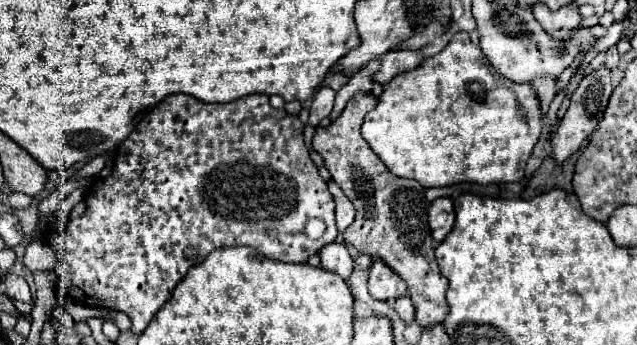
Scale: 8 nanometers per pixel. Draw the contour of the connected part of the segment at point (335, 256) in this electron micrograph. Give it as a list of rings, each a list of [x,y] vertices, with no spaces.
[[[331,242],[325,248],[319,250],[321,256],[321,266],[329,272],[335,272],[339,276],[343,276],[343,280],[347,280],[353,272],[353,258],[347,252],[347,246],[341,242]]]

